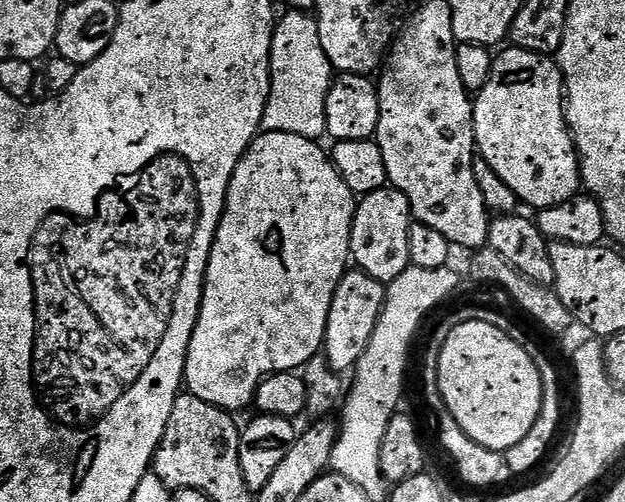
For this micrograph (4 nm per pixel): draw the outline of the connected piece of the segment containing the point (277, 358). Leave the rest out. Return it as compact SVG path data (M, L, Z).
M262 132L249 149L241 156L241 161L231 175L229 190L225 196L225 210L209 252L209 262L205 268L205 289L201 292L201 313L197 317L197 326L187 351L185 360L184 388L195 394L203 403L211 403L227 413L240 414L240 409L253 405L253 396L264 377L273 373L291 373L300 370L312 357L322 352L327 331L327 315L331 311L331 299L337 290L337 284L345 276L351 265L349 240L353 226L353 212L357 209L358 198L343 183L343 175L333 165L332 156L321 143L307 139L303 135L290 133Z

